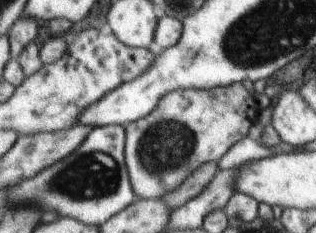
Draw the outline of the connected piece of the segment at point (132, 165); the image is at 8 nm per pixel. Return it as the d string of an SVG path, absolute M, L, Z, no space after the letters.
M242 83L213 89L176 89L166 93L150 114L124 126L125 165L135 198L162 199L175 191L202 164L218 163L231 146L247 137L250 127L258 122L261 109L259 101Z

